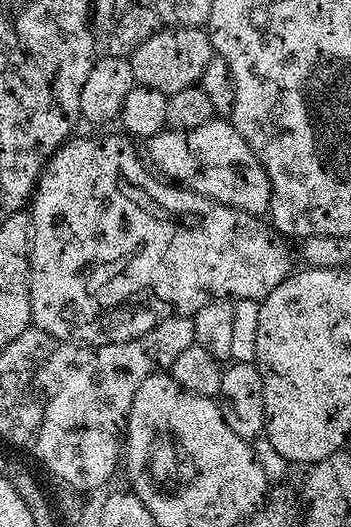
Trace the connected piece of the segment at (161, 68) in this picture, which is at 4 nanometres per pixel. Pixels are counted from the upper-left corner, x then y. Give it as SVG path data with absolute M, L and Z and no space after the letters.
M162 27L155 35L151 35L151 39L146 39L140 47L135 47L135 51L128 57L128 60L131 63L131 75L136 84L143 87L155 87L155 91L163 91L168 95L175 91L183 91L183 87L198 84L203 75L203 67L207 67L207 63L213 56L215 56L213 45L204 28Z

